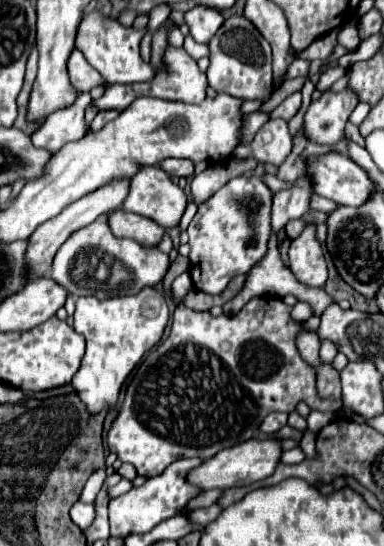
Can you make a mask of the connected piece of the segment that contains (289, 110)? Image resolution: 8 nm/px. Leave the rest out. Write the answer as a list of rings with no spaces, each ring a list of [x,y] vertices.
[[[295,92],[295,94],[291,94],[291,96],[287,96],[271,114],[269,114],[269,118],[283,118],[283,120],[291,120],[293,116],[295,116],[295,112],[299,110],[299,106],[301,106],[301,94],[299,92]]]

